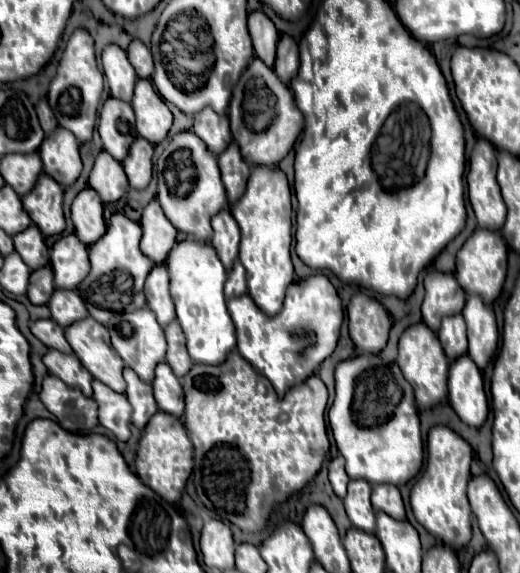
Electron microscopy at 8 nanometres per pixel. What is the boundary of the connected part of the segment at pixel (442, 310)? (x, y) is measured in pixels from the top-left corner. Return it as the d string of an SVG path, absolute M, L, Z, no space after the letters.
M431 272L425 276L425 298L421 304L423 322L437 332L441 318L459 314L465 306L465 292L451 272Z

